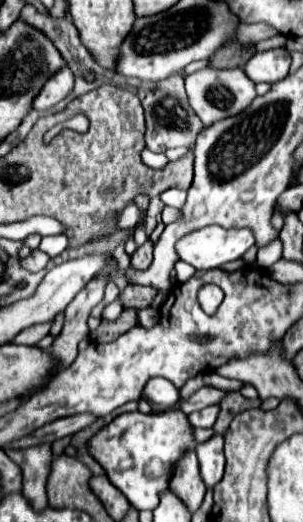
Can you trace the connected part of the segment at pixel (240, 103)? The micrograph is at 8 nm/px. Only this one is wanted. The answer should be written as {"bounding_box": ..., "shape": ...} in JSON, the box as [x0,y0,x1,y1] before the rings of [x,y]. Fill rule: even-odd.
{"bounding_box":[185,66,257,126],"shape":[[[205,66],[185,78],[185,88],[187,88],[187,96],[189,96],[193,110],[199,114],[205,126],[211,126],[229,116],[237,116],[239,112],[247,110],[251,106],[251,100],[255,100],[257,96],[255,84],[245,76],[241,68],[217,70],[217,68]]]}

